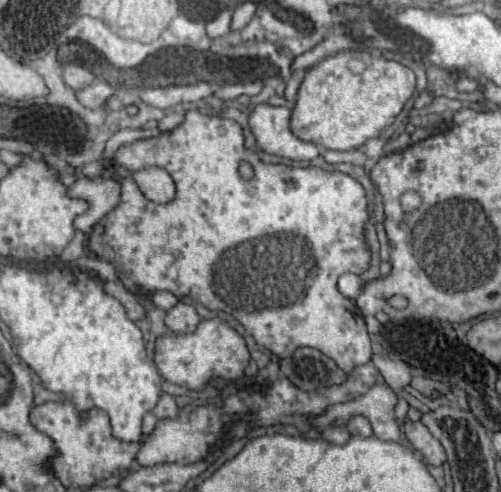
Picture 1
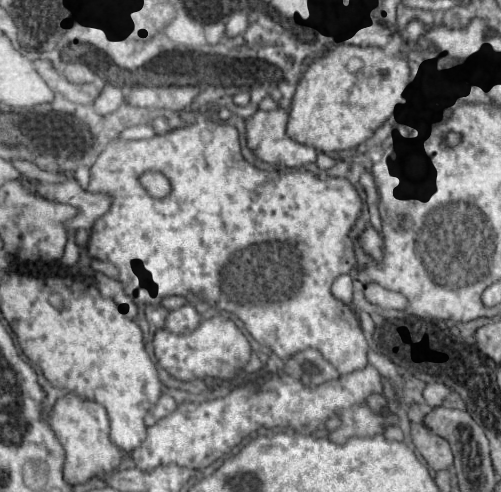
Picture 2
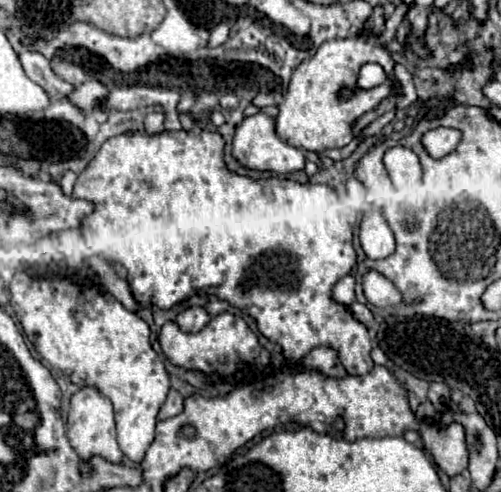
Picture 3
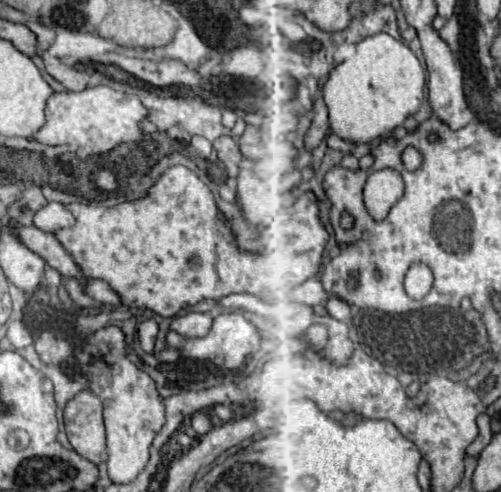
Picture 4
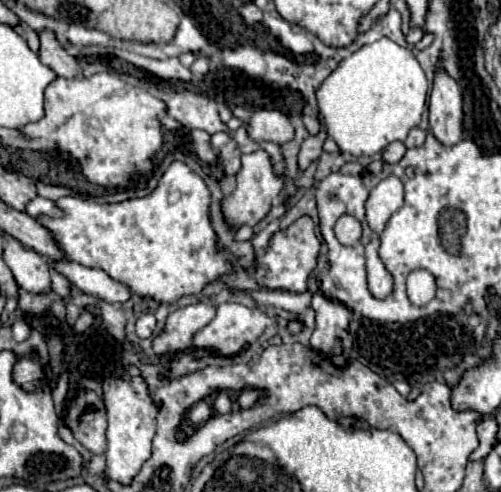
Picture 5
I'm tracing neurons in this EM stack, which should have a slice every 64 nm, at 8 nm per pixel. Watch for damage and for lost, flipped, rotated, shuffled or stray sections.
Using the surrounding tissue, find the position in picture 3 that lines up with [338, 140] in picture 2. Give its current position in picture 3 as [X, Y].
[329, 141]

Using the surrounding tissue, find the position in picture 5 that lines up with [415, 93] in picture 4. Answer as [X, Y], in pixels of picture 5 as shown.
[416, 102]

